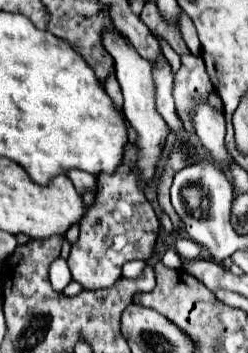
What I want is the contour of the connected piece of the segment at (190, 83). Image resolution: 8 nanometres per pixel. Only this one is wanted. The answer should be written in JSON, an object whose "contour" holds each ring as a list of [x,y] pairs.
{"contour":[[[183,55],[183,65],[175,73],[173,83],[173,99],[177,105],[177,113],[185,125],[187,131],[193,131],[193,125],[189,121],[189,111],[193,109],[193,103],[201,97],[207,97],[213,91],[213,85],[209,81],[209,75],[205,71],[205,63],[201,57],[195,55]]]}

